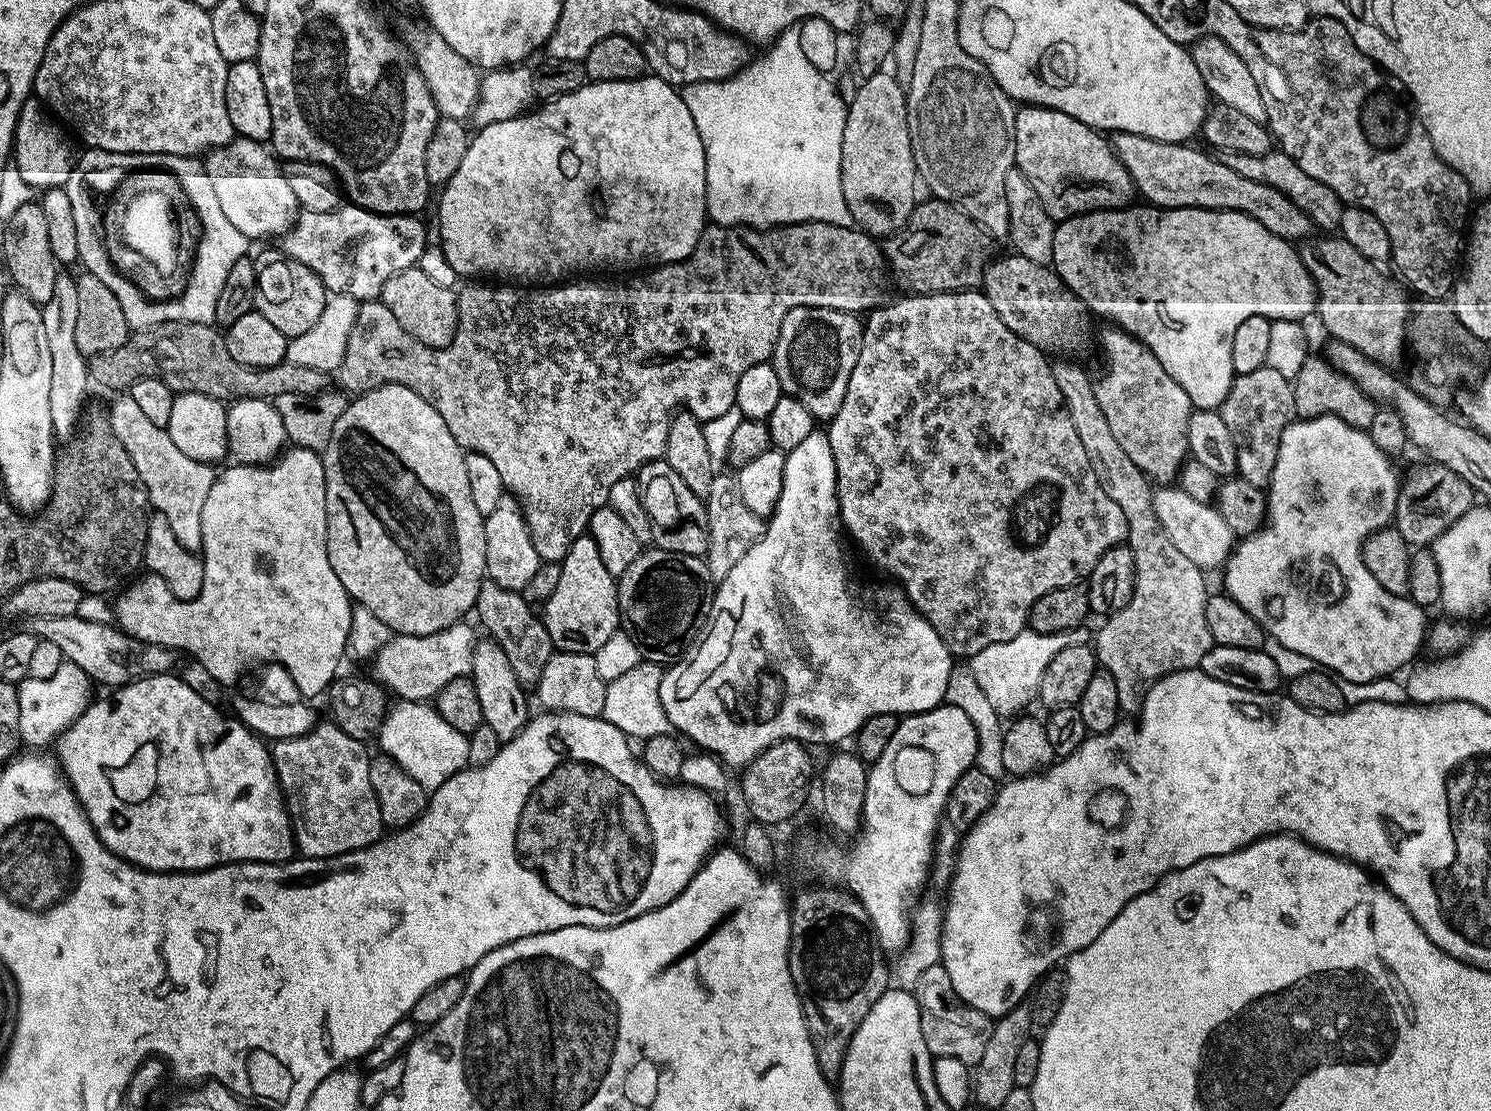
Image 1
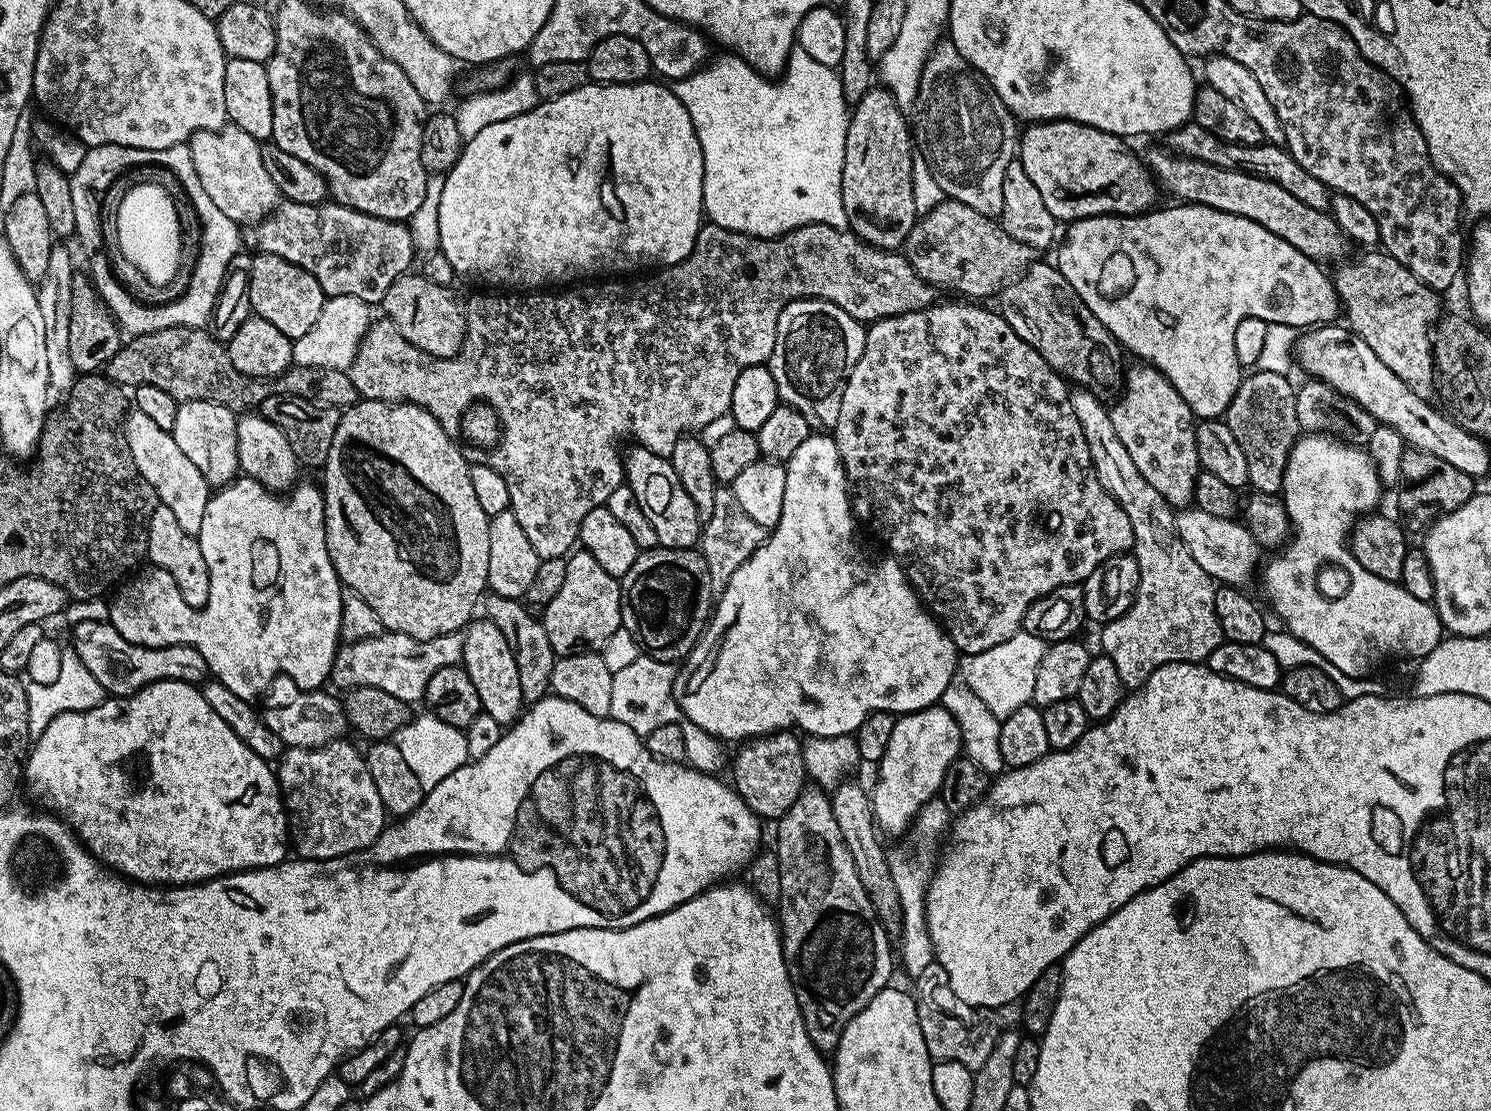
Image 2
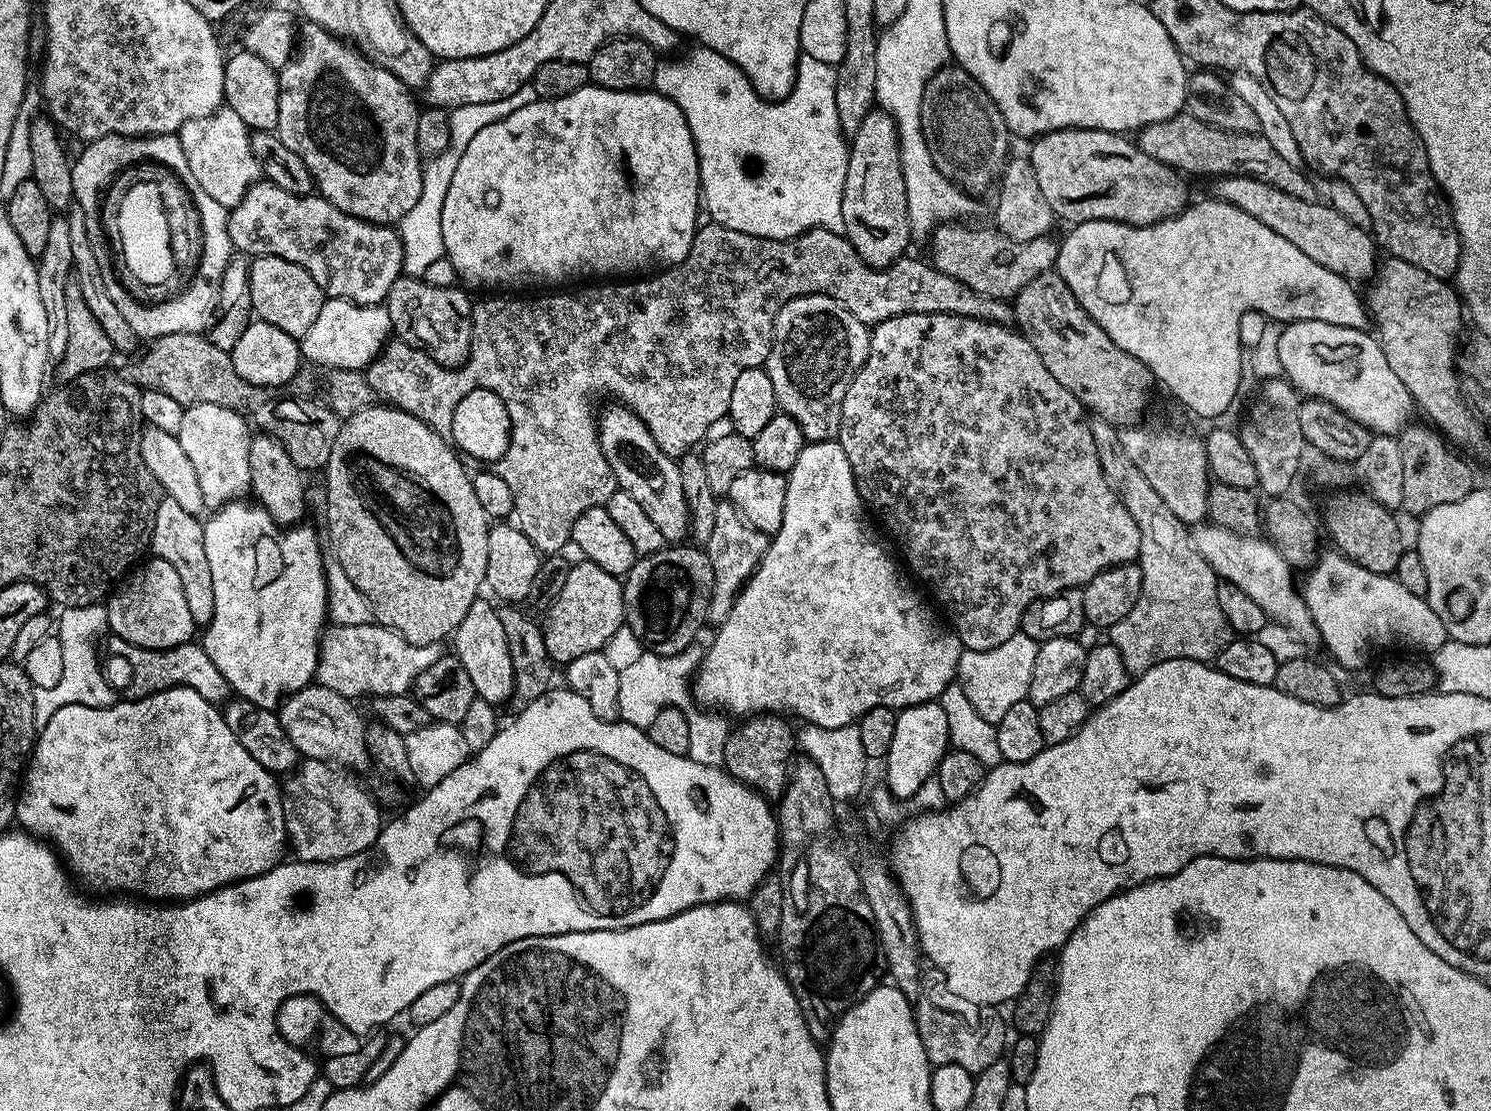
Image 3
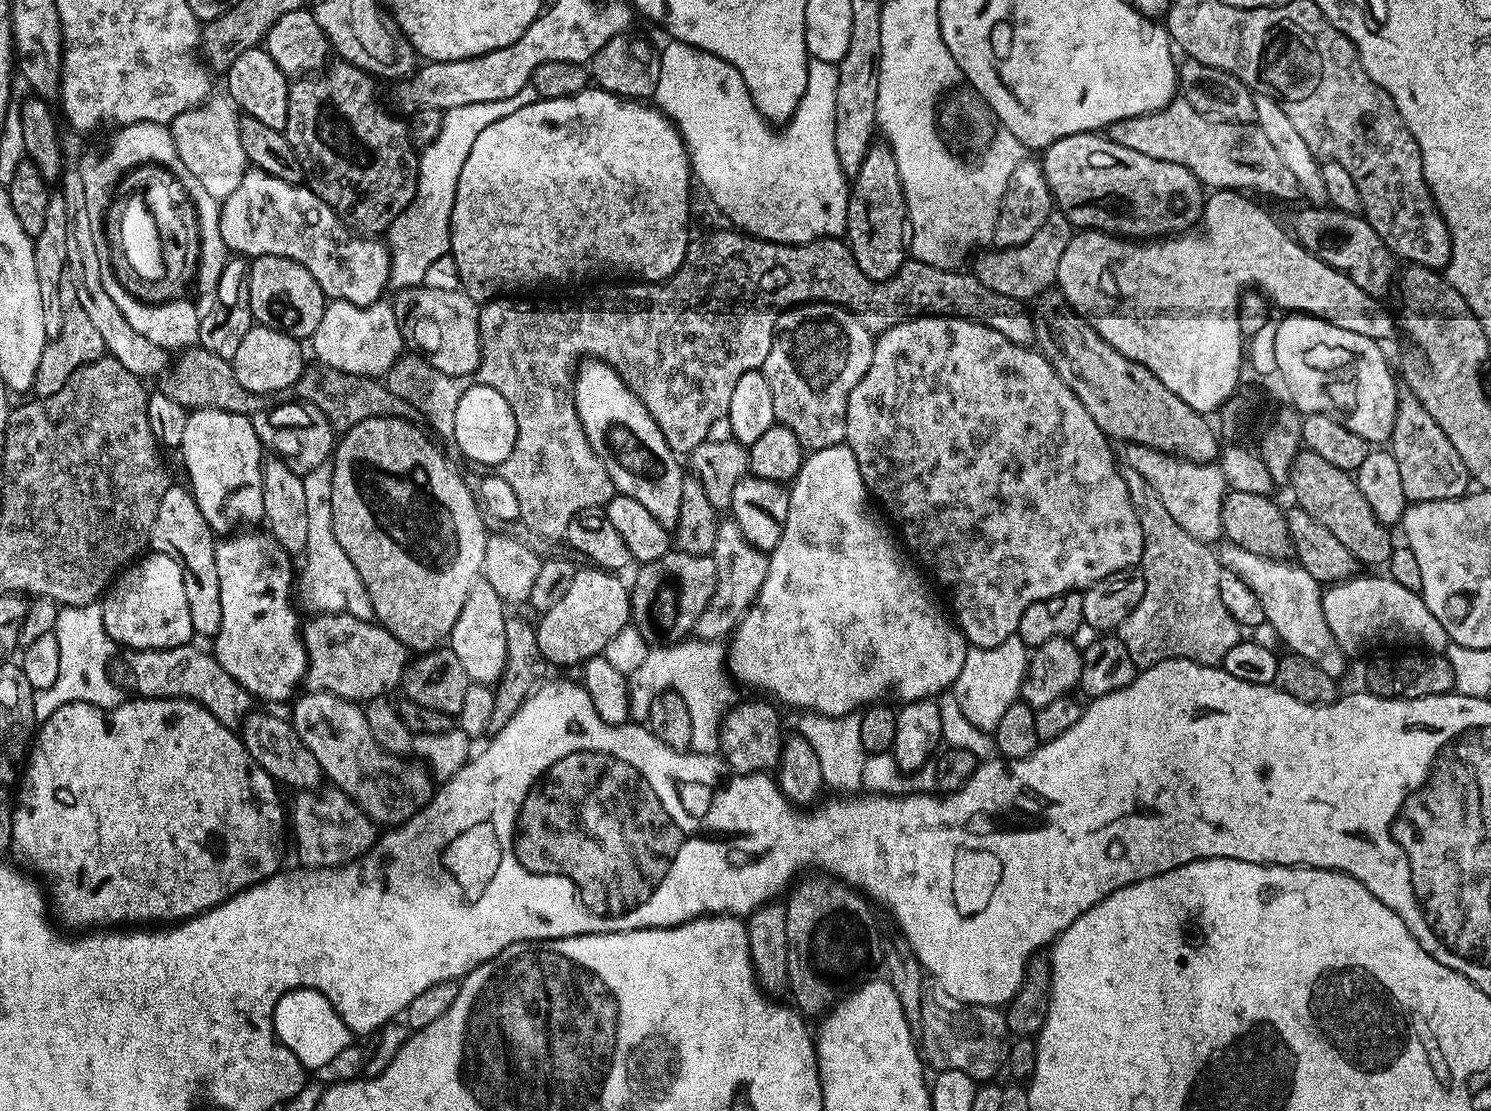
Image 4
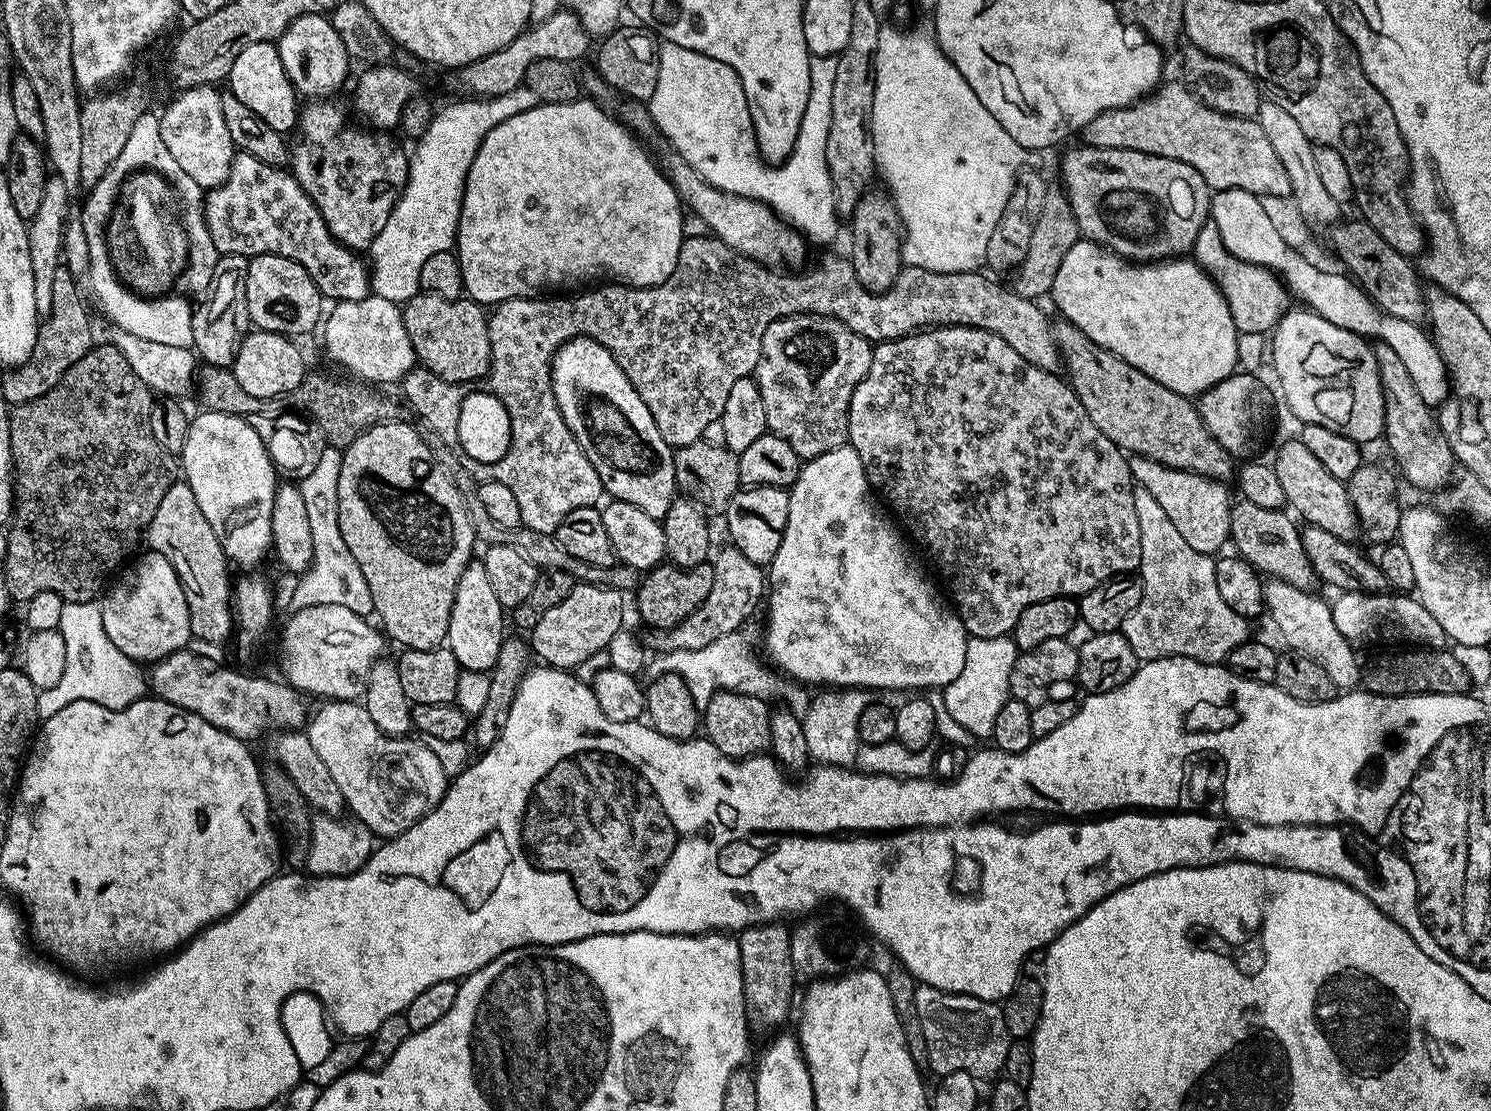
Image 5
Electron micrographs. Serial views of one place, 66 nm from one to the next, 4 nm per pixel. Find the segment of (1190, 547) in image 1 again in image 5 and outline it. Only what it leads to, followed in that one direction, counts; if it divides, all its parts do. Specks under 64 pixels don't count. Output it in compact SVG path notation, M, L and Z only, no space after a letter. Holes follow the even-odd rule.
M1269 579L1264 585L1264 606L1267 615L1272 615L1273 622L1280 627L1280 636L1288 643L1285 645L1291 651L1318 662L1337 690L1352 690L1360 684L1361 657L1356 657L1353 641L1345 638L1342 630L1334 626L1332 606L1327 599L1324 601L1315 591L1298 589L1289 582Z

